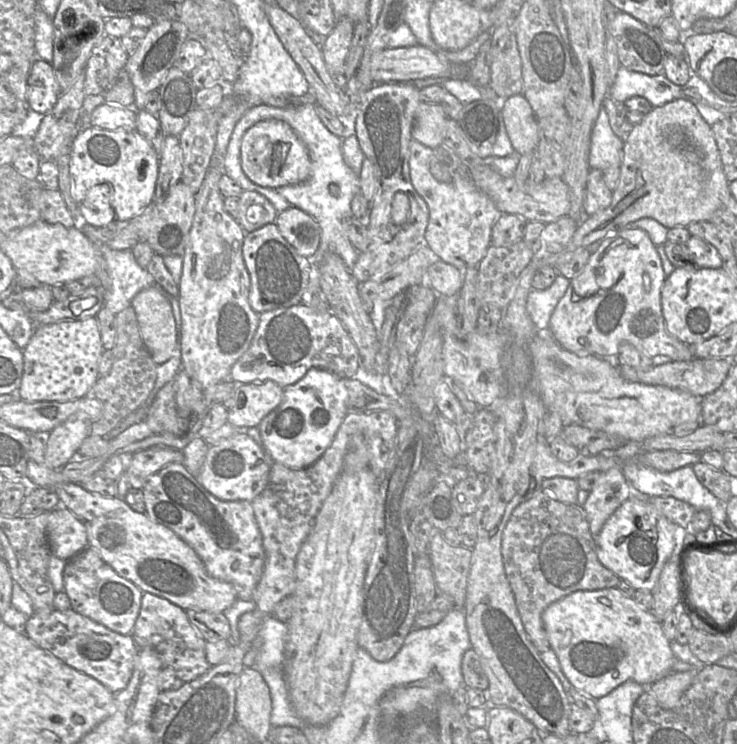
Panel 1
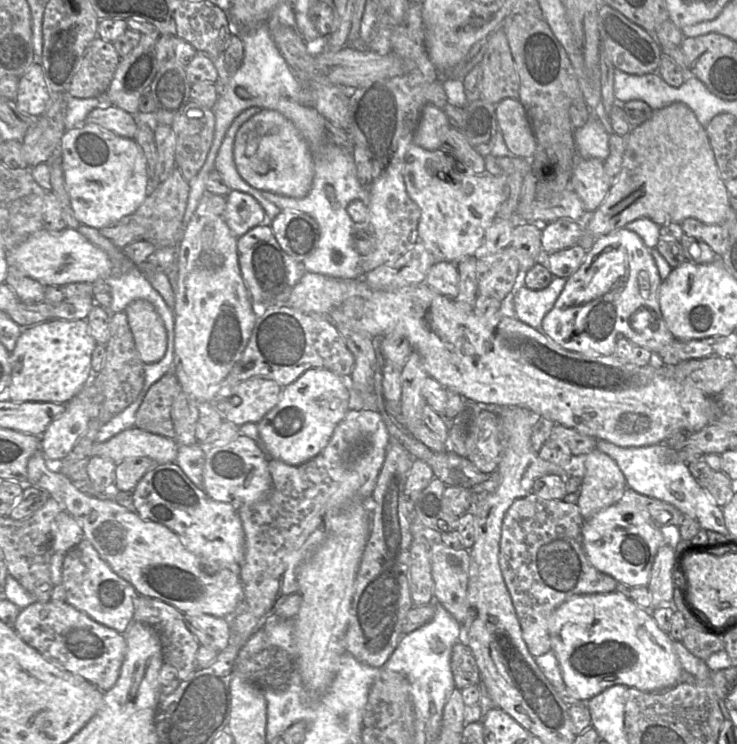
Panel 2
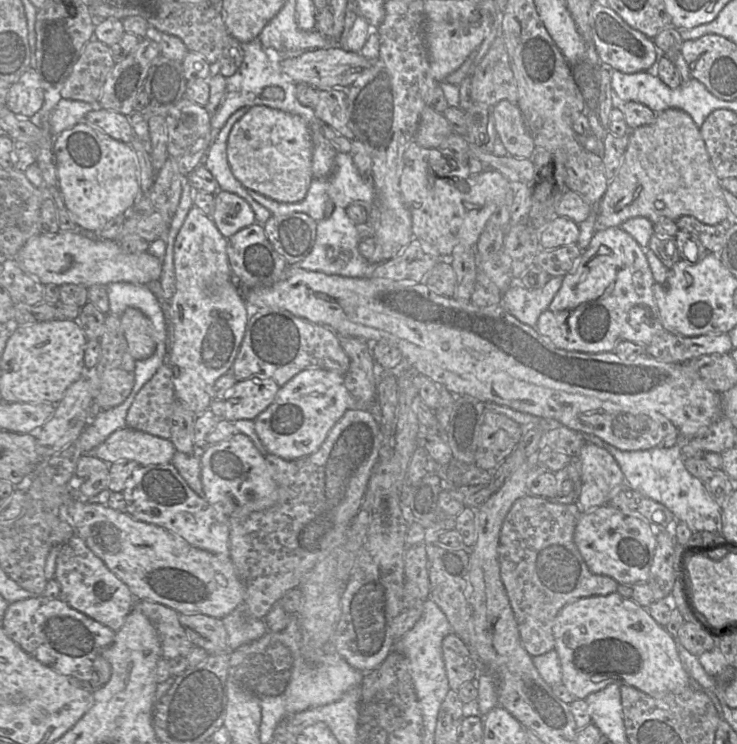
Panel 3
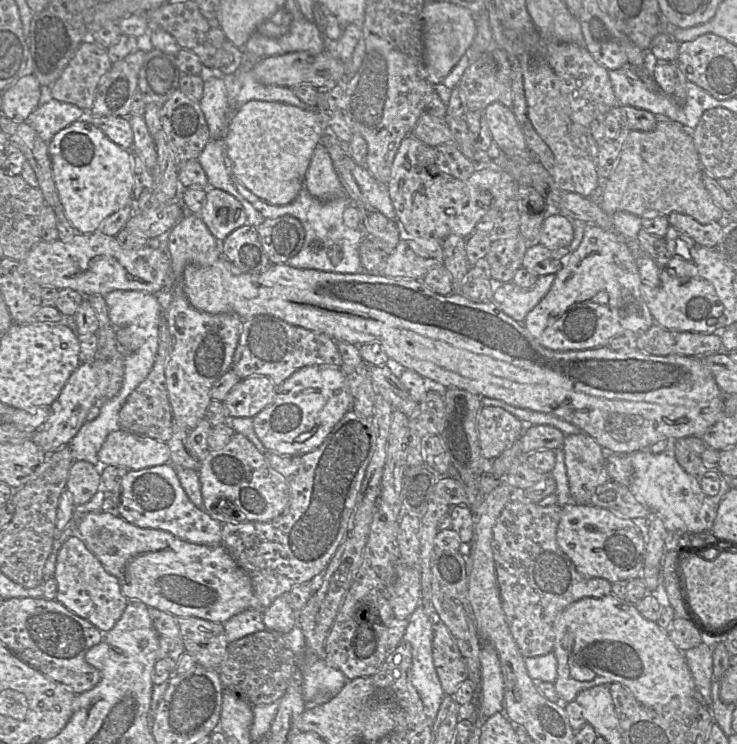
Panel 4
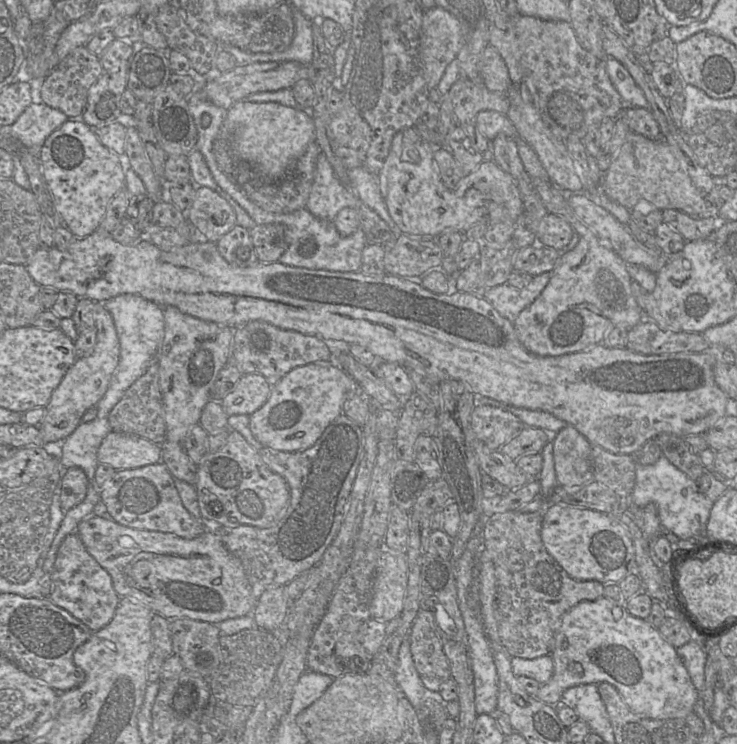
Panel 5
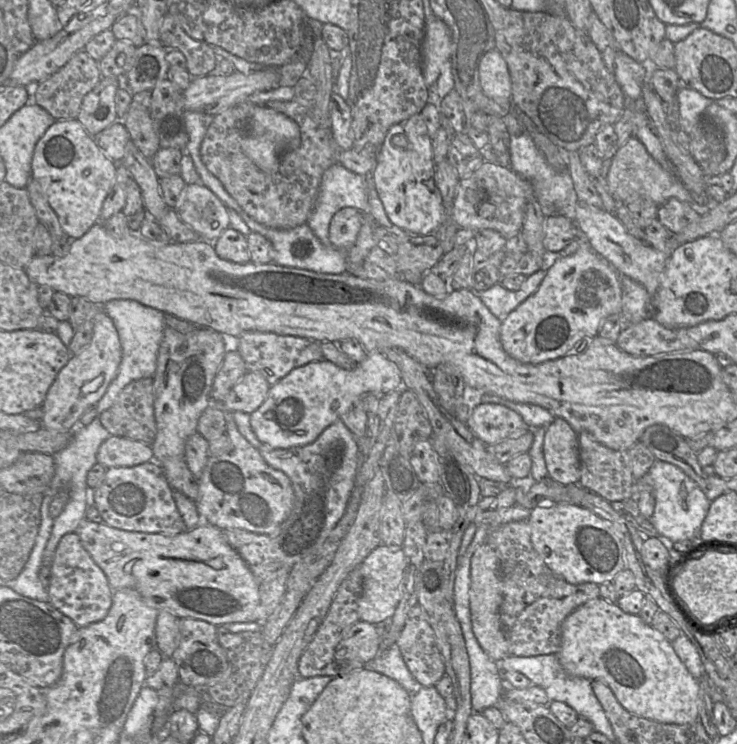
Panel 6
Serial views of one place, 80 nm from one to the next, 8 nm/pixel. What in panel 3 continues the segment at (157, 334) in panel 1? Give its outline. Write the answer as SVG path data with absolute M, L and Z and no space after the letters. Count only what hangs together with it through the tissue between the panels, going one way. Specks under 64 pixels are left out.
M130 307L121 315L121 329L135 360L150 357L156 348L152 323L144 313Z

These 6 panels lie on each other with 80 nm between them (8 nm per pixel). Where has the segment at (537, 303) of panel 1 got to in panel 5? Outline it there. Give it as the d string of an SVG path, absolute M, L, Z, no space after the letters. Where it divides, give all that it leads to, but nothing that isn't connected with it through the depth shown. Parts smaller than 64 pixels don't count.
M551 272L536 275L525 287L517 289L508 283L489 288L484 298L511 322L518 317L520 312L528 307L543 291L551 277Z

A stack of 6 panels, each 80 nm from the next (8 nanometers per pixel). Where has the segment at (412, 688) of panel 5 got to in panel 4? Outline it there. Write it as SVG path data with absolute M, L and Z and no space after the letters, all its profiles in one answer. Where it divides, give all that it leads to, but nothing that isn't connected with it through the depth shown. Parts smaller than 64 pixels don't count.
M422 603L409 616L408 621L409 623L402 640L408 642L412 649L411 682L421 698L425 714L434 721L445 696L433 663L432 643L434 637L434 622Z

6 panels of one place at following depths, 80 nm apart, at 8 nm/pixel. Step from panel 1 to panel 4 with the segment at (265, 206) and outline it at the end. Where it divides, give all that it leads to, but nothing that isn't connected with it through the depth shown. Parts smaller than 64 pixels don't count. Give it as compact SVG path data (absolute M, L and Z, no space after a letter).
M216 188L207 189L206 202L199 216L219 242L247 223L242 204L234 196Z

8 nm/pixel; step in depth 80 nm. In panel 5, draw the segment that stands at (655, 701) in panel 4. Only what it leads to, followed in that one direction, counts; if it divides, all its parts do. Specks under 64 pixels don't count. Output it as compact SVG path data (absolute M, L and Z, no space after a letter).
M607 597L582 601L564 614L556 634L551 679L535 696L555 705L570 687L607 682L620 693L629 709L654 720L681 718L694 712L698 698L690 675L670 645L647 620L631 615Z

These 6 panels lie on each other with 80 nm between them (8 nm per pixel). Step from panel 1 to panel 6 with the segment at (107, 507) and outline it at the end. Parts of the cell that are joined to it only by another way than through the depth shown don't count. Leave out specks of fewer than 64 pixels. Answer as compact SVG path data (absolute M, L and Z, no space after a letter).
M84 519L76 530L80 541L89 553L93 561L101 568L106 575L109 585L113 590L131 588L138 592L142 599L157 610L167 610L180 618L191 618L206 621L215 626L222 626L226 623L234 622L259 622L260 617L260 583L255 578L250 568L238 552L228 543L224 533L219 528L209 523L204 523L192 530L187 530L174 536L165 536L159 533L144 533L125 531L108 526L104 522L93 522Z

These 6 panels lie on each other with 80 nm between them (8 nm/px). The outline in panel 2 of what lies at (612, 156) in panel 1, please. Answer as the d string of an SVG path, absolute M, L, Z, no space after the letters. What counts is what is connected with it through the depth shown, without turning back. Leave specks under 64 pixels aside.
M591 116L586 124L575 129L574 140L578 155L584 159L596 158L604 161L609 155L610 134L605 130L601 121Z

